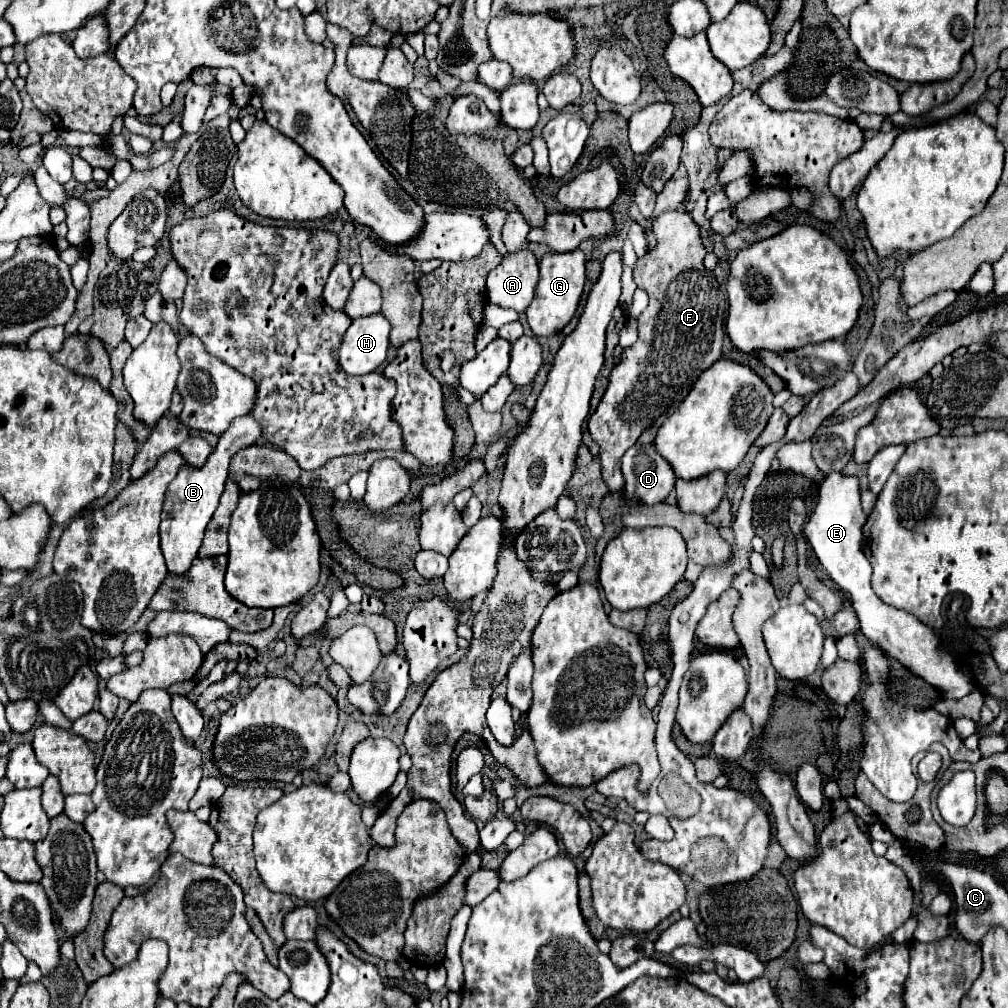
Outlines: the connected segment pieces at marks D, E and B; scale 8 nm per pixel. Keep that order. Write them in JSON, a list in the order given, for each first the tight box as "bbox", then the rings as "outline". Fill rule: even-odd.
[{"bbox":[623,445,675,505],"outline":[[[633,445],[623,455],[623,497],[629,503],[655,505],[663,503],[671,489],[675,487],[673,469],[659,459],[655,447],[651,445]]]},{"bbox":[805,473,977,699],"outline":[[[829,473],[819,487],[819,501],[805,523],[805,535],[819,557],[821,565],[827,569],[829,577],[851,595],[853,609],[861,621],[863,635],[885,649],[889,657],[895,657],[901,665],[911,669],[917,677],[925,679],[937,691],[961,699],[977,689],[977,681],[971,673],[963,671],[951,653],[941,645],[937,633],[927,627],[919,617],[905,609],[897,609],[885,605],[877,599],[875,591],[871,589],[871,563],[863,553],[863,525],[867,517],[861,511],[861,493],[859,481],[855,477],[845,477],[841,473]]]},{"bbox":[161,415,263,575],"outline":[[[245,415],[241,419],[235,419],[231,423],[231,427],[221,435],[219,445],[215,447],[215,451],[207,459],[205,467],[195,469],[195,467],[183,465],[181,471],[177,473],[177,477],[169,483],[167,493],[165,493],[163,513],[161,513],[161,551],[165,555],[169,573],[181,575],[191,567],[191,561],[197,557],[197,551],[201,547],[205,527],[219,505],[219,497],[223,493],[227,473],[229,473],[227,471],[229,459],[239,449],[261,441],[261,437],[263,437],[263,429],[253,415]]]}]

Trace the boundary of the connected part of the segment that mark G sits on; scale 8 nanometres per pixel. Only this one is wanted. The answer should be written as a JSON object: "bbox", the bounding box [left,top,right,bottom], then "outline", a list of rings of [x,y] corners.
{"bbox":[527,251,585,337],"outline":[[[573,251],[569,255],[565,253],[549,253],[539,263],[541,275],[535,291],[535,299],[527,307],[527,323],[531,331],[539,337],[551,337],[559,333],[575,315],[583,287],[585,287],[585,255],[581,251]]]}

